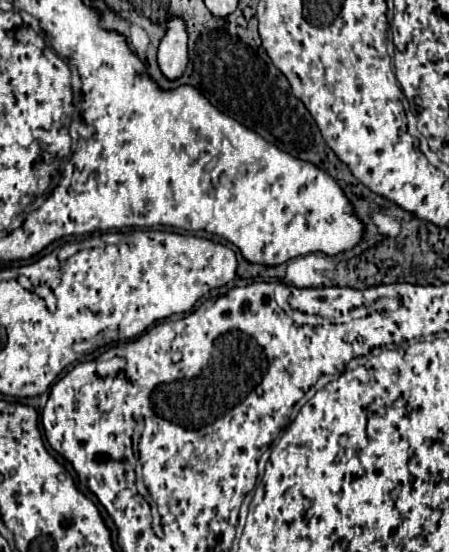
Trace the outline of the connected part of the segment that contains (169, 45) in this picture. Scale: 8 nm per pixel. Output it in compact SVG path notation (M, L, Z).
M169 19L167 35L163 37L159 45L159 69L169 81L177 81L183 77L185 67L189 63L187 57L187 35L185 35L185 23L181 19Z

